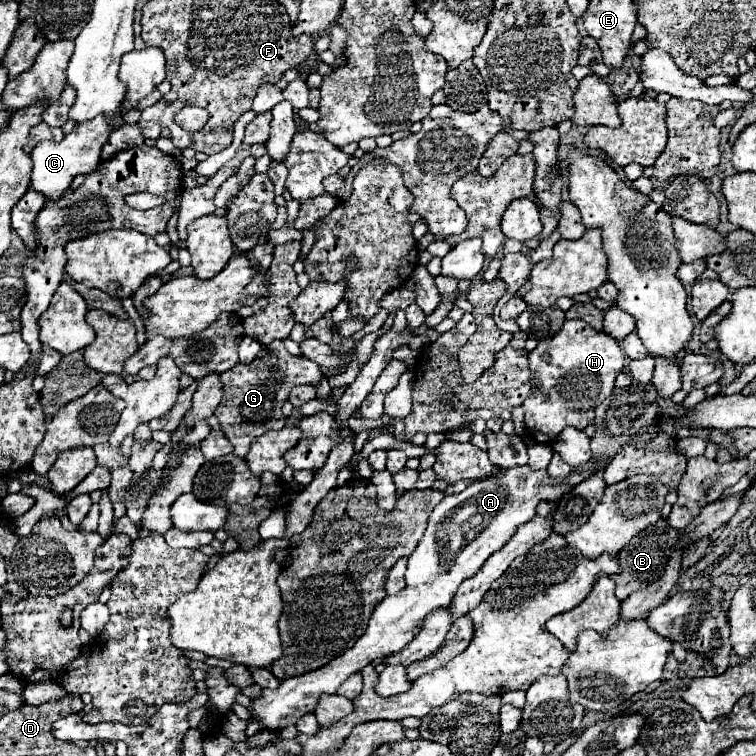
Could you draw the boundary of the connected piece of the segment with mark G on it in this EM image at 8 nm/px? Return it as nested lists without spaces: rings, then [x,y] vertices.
[[[271,341],[251,363],[237,363],[233,369],[221,373],[223,383],[223,401],[215,411],[215,417],[221,421],[221,431],[235,447],[237,457],[245,457],[251,441],[267,431],[283,429],[285,419],[281,413],[283,401],[289,397],[289,391],[295,385],[311,383],[317,385],[321,379],[321,369],[317,363],[303,357],[291,355],[281,341]]]

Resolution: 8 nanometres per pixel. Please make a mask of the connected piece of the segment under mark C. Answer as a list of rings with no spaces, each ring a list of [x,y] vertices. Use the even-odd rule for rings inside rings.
[[[95,117],[93,121],[85,121],[77,125],[69,135],[65,135],[59,143],[57,141],[41,141],[33,153],[33,171],[31,171],[31,187],[41,191],[47,199],[59,199],[63,191],[69,187],[75,175],[91,173],[97,169],[101,161],[101,147],[109,139],[109,121],[105,117]]]

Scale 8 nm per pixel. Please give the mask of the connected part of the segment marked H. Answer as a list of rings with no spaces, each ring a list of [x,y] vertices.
[[[565,321],[561,331],[541,341],[529,353],[533,373],[533,391],[525,399],[525,425],[533,441],[551,445],[565,427],[585,429],[595,419],[595,409],[615,389],[615,377],[623,371],[625,355],[619,343],[603,331],[589,327],[585,321]]]

